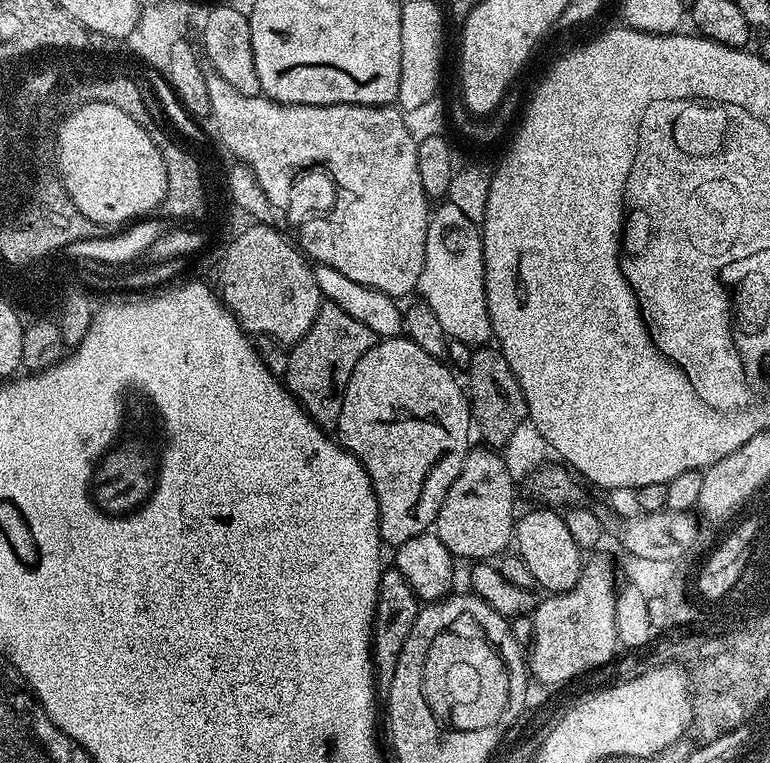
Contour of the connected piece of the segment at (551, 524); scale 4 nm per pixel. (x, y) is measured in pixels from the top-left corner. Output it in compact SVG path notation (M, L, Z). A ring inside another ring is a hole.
M536 506L533 512L528 512L519 517L514 525L514 548L521 558L530 566L530 574L534 574L536 584L544 587L543 590L548 594L558 592L568 592L578 582L580 570L582 567L582 550L578 542L570 535L570 529L567 528L563 515L552 506Z

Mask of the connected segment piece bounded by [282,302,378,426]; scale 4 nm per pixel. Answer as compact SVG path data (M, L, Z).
M321 303L314 326L310 326L307 334L289 351L288 368L282 377L288 391L317 424L332 426L340 419L344 391L354 374L354 366L358 366L358 358L362 358L377 339L370 326L362 326L362 322L346 310L336 304Z

